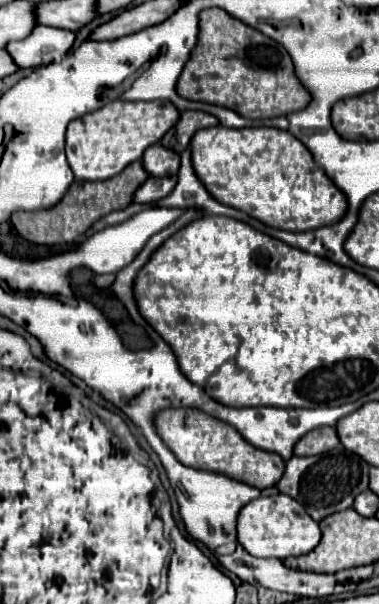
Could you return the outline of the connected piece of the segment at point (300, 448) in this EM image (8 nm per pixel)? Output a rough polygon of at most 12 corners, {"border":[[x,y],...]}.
{"border":[[335,427],[313,429],[297,441],[297,457],[325,453],[337,445]]}

